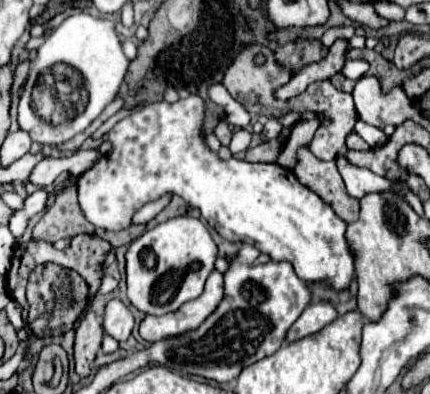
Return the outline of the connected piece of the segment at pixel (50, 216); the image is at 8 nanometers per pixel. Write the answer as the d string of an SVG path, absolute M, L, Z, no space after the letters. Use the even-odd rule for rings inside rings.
M72 178L70 186L64 188L64 194L54 196L52 208L48 208L34 226L34 238L58 242L76 234L94 234L94 226L86 220L86 216L82 216L82 210L78 208L76 192L76 178Z

